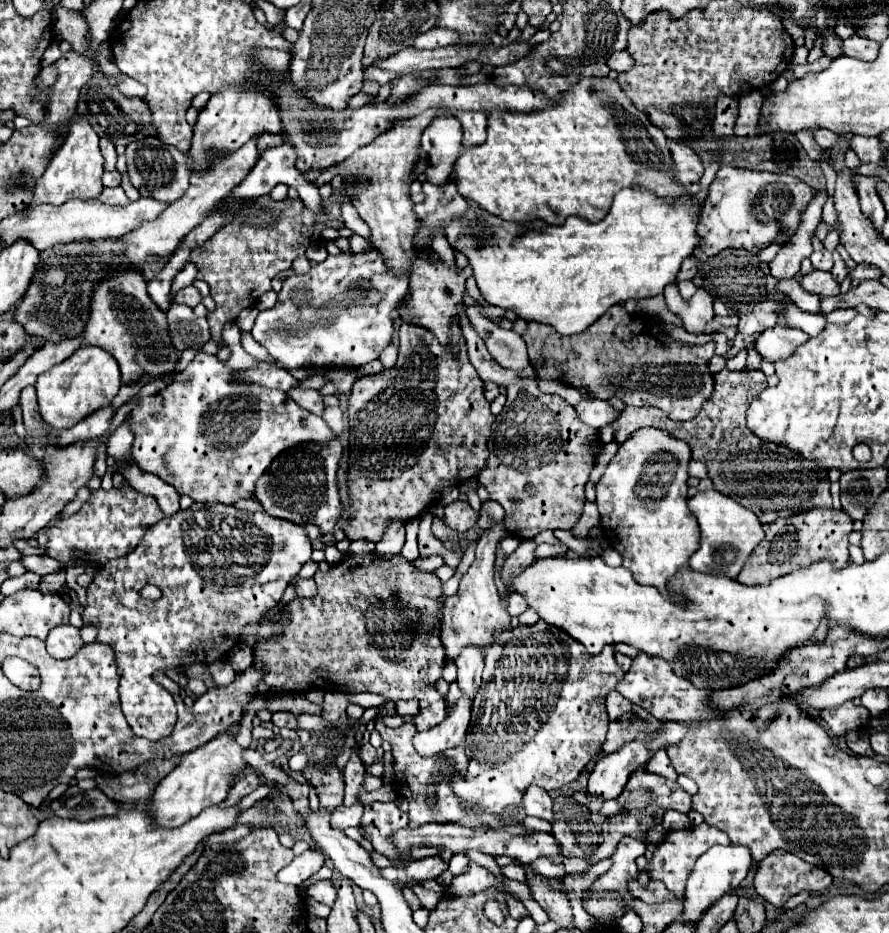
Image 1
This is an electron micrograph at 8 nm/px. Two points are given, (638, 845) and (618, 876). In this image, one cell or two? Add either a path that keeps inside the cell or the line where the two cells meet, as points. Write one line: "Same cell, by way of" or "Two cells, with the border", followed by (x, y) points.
Same cell, by way of (623, 859)

